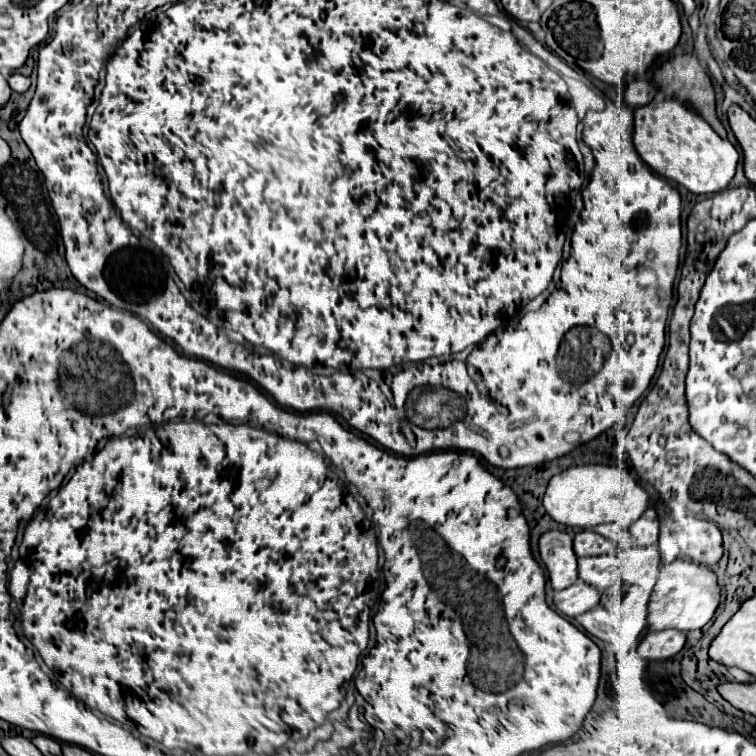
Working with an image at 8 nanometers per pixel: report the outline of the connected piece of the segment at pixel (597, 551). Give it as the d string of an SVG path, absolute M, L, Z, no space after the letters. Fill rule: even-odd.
M582 530L574 536L576 556L600 556L610 552L610 548L612 548L612 542L592 530Z

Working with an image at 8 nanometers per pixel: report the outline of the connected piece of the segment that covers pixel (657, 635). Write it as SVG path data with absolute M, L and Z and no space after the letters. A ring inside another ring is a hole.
M660 630L646 632L646 636L638 644L638 654L648 660L666 660L682 650L686 642L686 634L680 630Z

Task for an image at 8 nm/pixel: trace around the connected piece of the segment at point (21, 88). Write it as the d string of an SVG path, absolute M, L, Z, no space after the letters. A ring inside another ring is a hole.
M10 74L8 76L8 84L10 84L10 88L14 90L14 92L26 92L28 88L30 88L30 78L26 78L26 76L22 76L22 74Z

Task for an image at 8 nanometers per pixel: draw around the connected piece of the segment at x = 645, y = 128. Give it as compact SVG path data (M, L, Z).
M656 98L652 104L634 110L633 144L656 174L674 180L694 194L714 194L727 188L738 164L738 152L728 140L722 140L702 116L668 98Z

